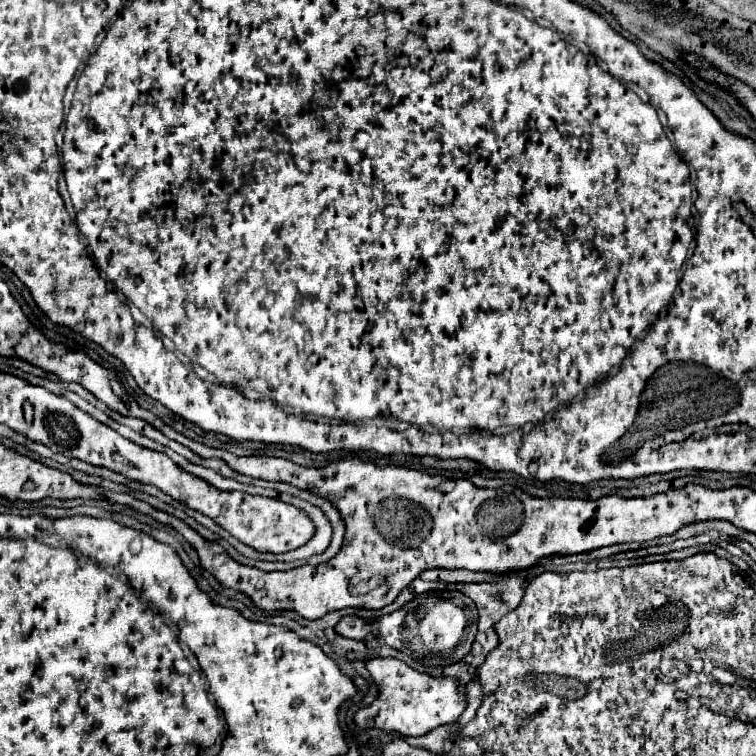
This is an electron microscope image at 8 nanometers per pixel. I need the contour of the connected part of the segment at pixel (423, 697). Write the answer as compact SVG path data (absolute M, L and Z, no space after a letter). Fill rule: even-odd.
M369 659L365 667L373 677L379 695L369 707L355 713L353 721L359 729L381 729L395 731L403 737L421 737L439 725L455 723L465 709L465 697L457 693L457 679L437 679L413 671L397 659Z

